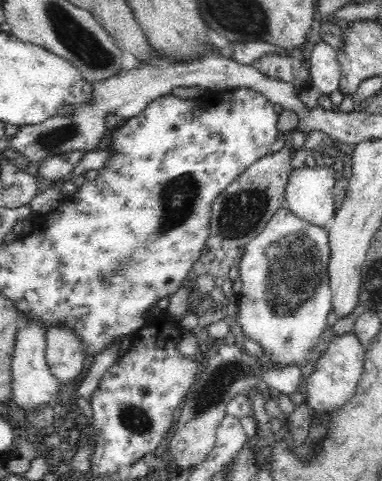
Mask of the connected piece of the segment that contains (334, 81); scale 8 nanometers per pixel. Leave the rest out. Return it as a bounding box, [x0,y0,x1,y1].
[308,41,341,95]

